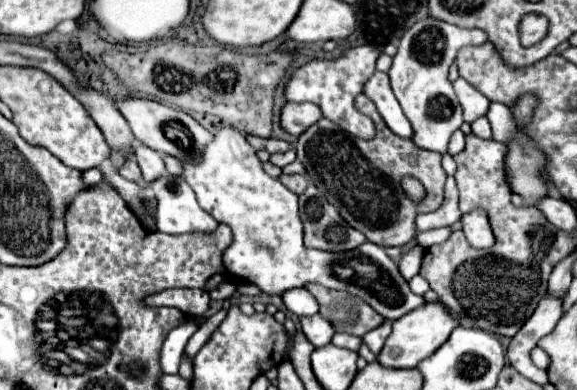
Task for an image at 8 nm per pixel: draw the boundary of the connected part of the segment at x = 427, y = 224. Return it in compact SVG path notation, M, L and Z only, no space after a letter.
M448 177L444 203L442 203L436 211L432 211L432 213L418 215L418 217L416 217L416 227L418 227L418 233L420 233L420 231L436 229L436 227L454 225L460 217L462 217L462 213L460 213L460 209L458 209L458 191L456 191L456 183L454 183L454 177Z

